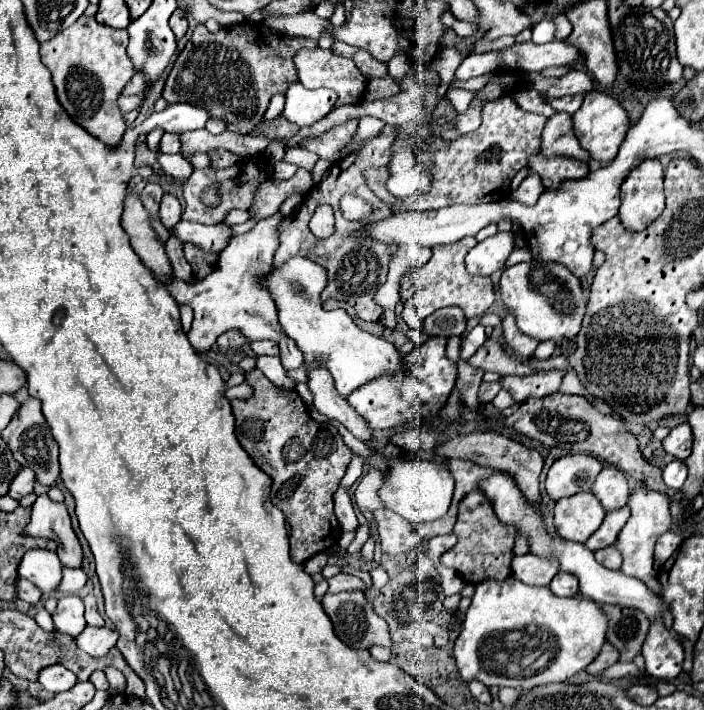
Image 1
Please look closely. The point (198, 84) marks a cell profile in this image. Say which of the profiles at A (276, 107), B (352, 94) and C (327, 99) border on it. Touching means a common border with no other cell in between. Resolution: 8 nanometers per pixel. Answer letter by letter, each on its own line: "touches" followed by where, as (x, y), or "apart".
A: touches (269, 103)
B: touches (294, 61)
C: touches (289, 85)

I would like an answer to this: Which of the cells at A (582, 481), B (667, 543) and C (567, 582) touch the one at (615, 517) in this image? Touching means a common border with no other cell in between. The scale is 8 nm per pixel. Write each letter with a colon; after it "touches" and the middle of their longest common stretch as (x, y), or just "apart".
A: apart
B: apart
C: apart

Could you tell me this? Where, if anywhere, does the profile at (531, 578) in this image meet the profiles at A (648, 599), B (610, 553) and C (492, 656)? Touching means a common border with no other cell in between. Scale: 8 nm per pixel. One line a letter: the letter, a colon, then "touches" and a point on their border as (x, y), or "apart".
A: touches (545, 558)
B: apart
C: touches (527, 583)

